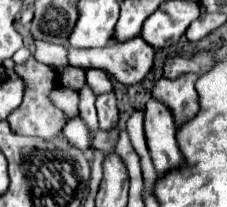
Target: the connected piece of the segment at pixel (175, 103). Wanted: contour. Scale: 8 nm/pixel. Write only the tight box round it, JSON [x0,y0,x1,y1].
[152,74,200,128]

